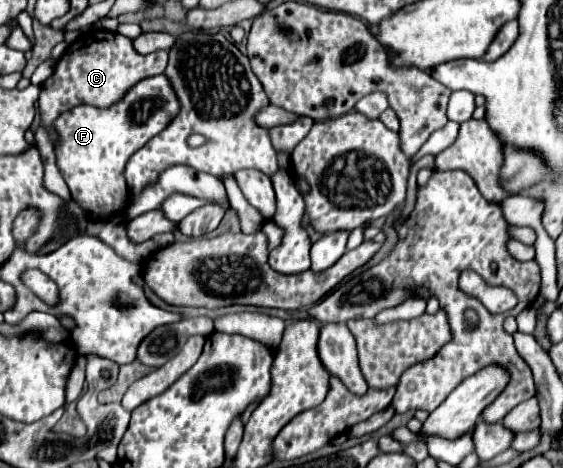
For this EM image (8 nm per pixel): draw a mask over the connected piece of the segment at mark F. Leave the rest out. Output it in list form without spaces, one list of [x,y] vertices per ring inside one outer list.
[[[157,75],[133,85],[133,89],[109,109],[81,105],[57,117],[53,123],[53,131],[59,139],[55,143],[57,167],[71,191],[71,199],[89,213],[91,221],[107,221],[125,211],[129,189],[123,171],[129,157],[163,131],[177,113],[179,101],[167,77]]]

